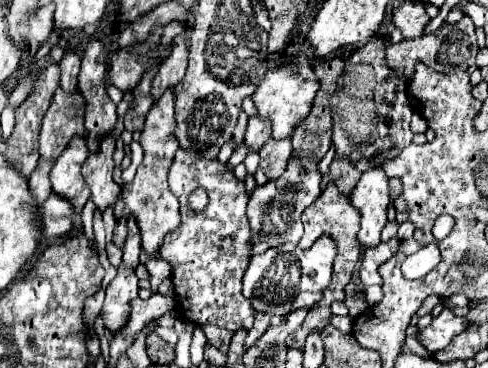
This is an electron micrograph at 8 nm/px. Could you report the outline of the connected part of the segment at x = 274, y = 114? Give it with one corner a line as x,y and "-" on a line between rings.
299,54
295,58
295,62
283,64
275,70
267,70
261,86
253,94
253,102
257,106
259,118
261,120
267,118
271,122
271,138
273,140
283,140
283,138
293,136
295,128
311,112
311,104
313,104
317,90
319,90
319,82
311,70
309,58
305,54

